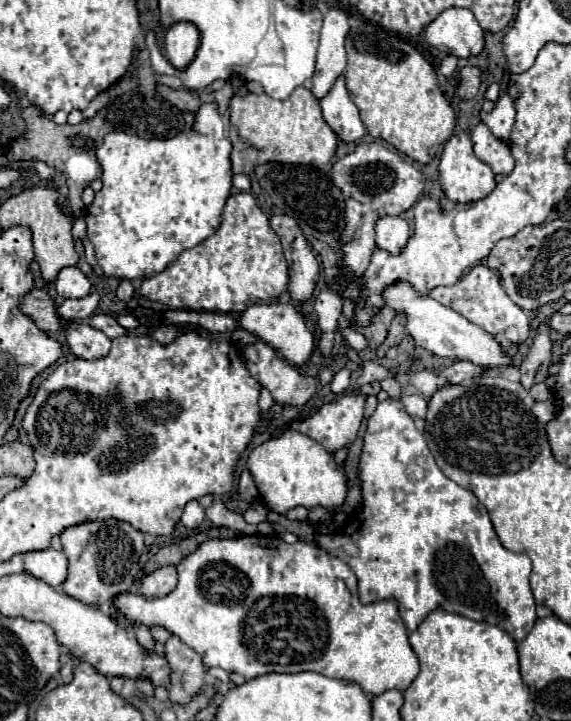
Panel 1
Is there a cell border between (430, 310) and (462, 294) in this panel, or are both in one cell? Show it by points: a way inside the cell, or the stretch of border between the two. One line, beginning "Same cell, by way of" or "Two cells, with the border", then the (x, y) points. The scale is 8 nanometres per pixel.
Two cells, with the border (427, 295), (431, 296), (436, 302), (452, 308), (452, 310), (461, 314), (470, 322), (484, 328)

